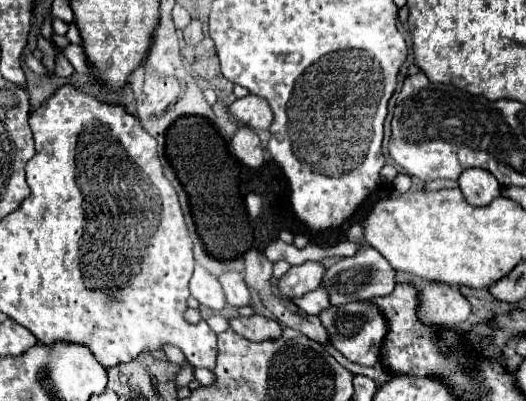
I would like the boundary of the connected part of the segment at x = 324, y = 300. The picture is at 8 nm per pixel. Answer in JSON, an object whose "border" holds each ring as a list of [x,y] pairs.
{"border":[[[318,288],[318,290],[302,296],[302,298],[296,298],[294,304],[296,304],[300,310],[304,310],[306,314],[314,314],[314,316],[318,316],[320,310],[324,310],[324,308],[330,306],[328,294],[326,294],[322,288]]]}

